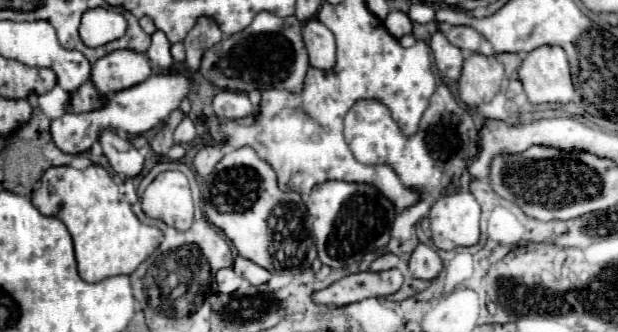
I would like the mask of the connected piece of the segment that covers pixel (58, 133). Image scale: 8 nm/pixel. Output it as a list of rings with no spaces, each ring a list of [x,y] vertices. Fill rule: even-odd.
[[[177,73],[151,75],[147,81],[135,87],[129,87],[105,97],[103,107],[91,113],[63,113],[59,119],[51,121],[51,137],[63,153],[79,155],[91,149],[91,145],[99,139],[103,129],[113,129],[113,131],[121,129],[129,135],[147,133],[155,125],[161,125],[169,117],[169,113],[179,107],[187,91],[189,91],[189,77],[185,75],[177,75]]]

